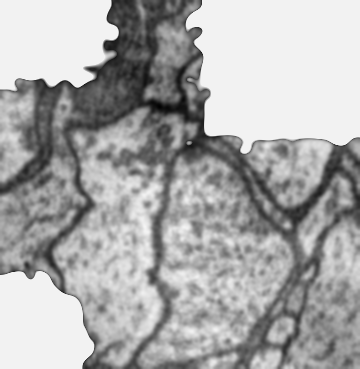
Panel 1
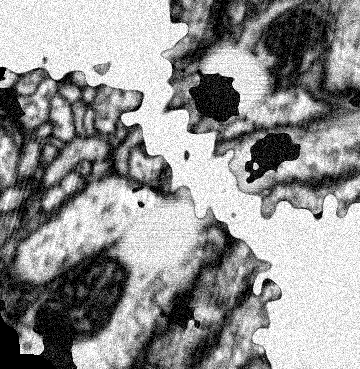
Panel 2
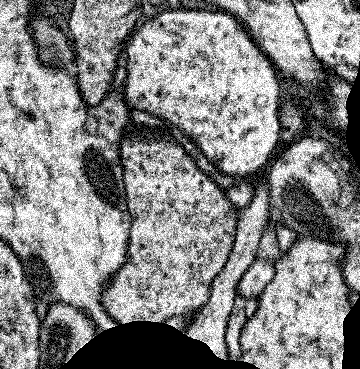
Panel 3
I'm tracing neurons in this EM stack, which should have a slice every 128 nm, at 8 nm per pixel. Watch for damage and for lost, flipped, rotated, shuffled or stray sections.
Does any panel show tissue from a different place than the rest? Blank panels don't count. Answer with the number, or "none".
2

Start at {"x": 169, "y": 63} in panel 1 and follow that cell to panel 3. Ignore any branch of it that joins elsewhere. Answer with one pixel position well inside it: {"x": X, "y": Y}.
{"x": 105, "y": 15}

